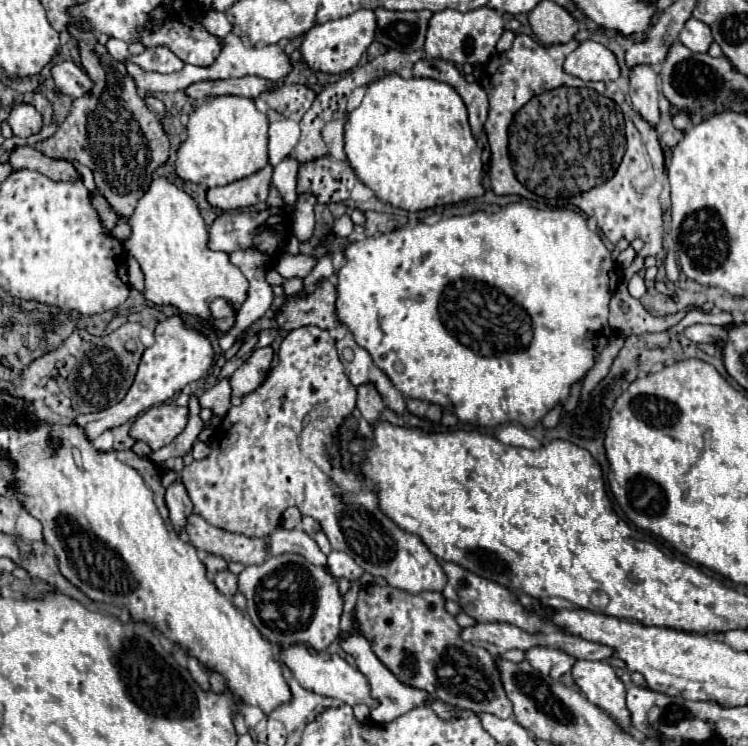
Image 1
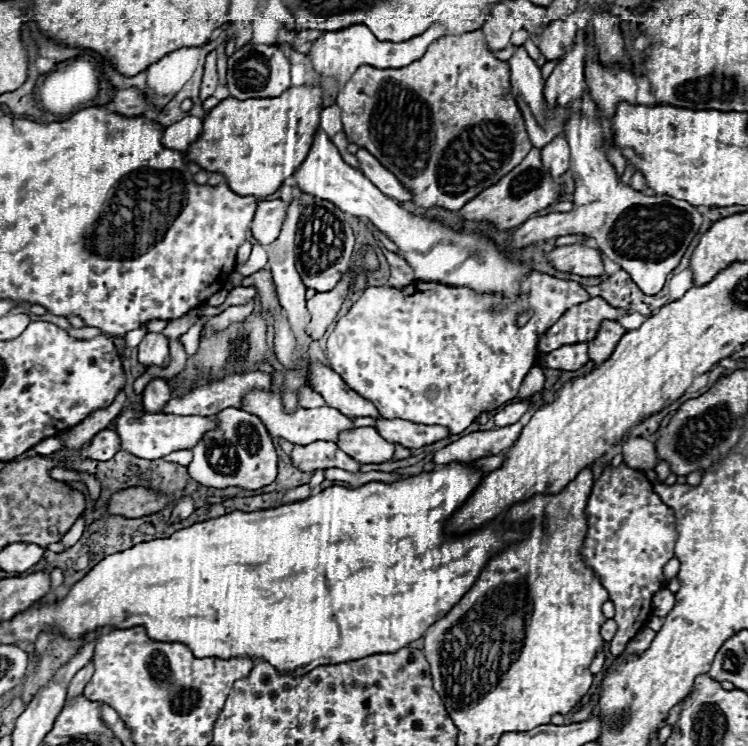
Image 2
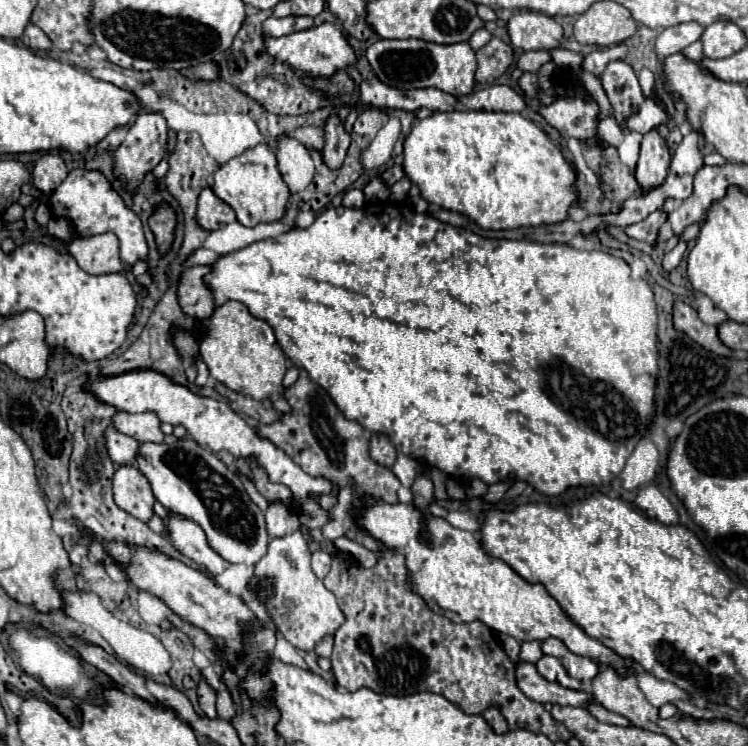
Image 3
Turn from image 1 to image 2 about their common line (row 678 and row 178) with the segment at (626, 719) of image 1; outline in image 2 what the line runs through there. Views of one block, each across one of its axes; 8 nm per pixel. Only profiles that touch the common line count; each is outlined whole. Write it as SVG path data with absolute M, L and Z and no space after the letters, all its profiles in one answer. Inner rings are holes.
M590 92L572 102L570 108L572 116L564 128L564 136L572 152L570 170L576 182L574 208L570 212L554 212L526 220L520 228L516 228L510 248L520 250L522 246L530 246L540 240L568 234L586 234L594 238L596 246L608 260L620 264L632 276L644 294L658 294L668 274L680 264L682 254L700 230L704 218L696 206L684 200L676 200L672 196L644 196L642 192L622 184L614 166L606 160L602 148L600 112L592 102ZM618 218L620 228L614 228Z

